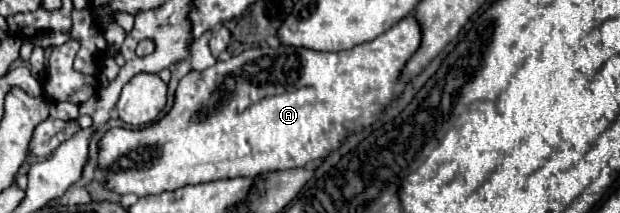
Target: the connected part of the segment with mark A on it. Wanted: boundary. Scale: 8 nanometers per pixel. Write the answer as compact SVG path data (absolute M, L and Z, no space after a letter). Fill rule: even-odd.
M406 16L406 20L400 20L394 28L390 28L388 32L384 32L382 36L378 36L372 42L366 44L358 44L352 50L344 50L344 52L314 52L308 48L286 48L286 46L278 46L278 48L250 48L238 56L232 56L230 60L222 62L218 60L214 66L202 70L202 72L188 72L176 90L176 98L174 98L174 106L172 110L158 120L152 126L140 128L140 130L126 130L126 128L112 128L106 132L106 136L100 140L100 160L98 160L98 168L108 176L108 188L112 188L118 194L136 194L136 196L148 196L148 194L162 194L168 190L176 190L182 188L186 184L206 184L206 182L214 182L214 180L226 180L226 178L236 178L236 176L258 176L258 172L270 172L274 168L298 168L298 166L306 166L308 162L320 160L324 156L328 156L328 152L336 150L344 138L346 132L358 132L362 130L366 124L370 124L380 106L388 104L392 98L392 90L398 82L398 76L406 64L406 60L416 52L420 44L420 32L418 32L418 24L414 24L412 16ZM268 70L302 70L302 72L268 72ZM254 92L266 92L262 94L262 98L266 96L266 100L262 100L262 104L252 104L254 102Z

